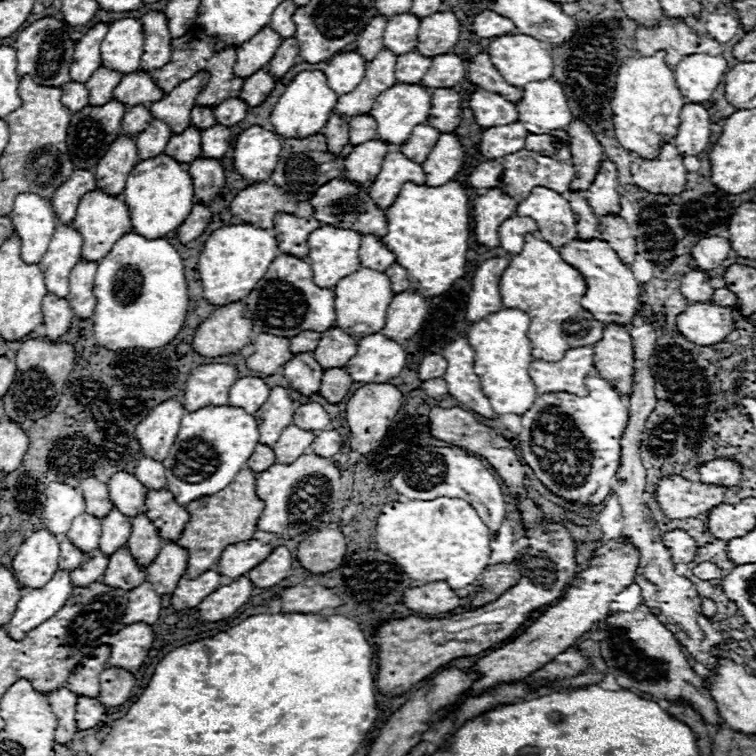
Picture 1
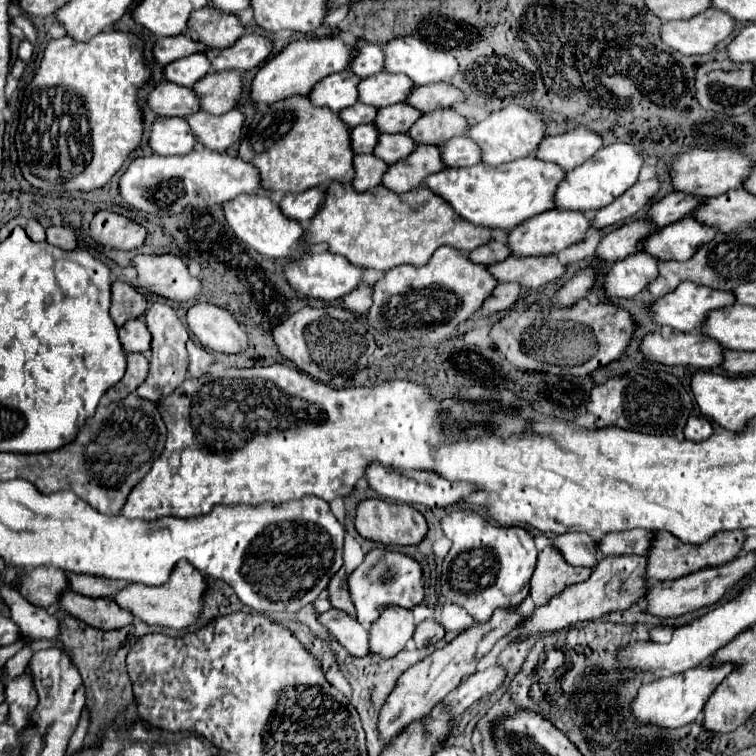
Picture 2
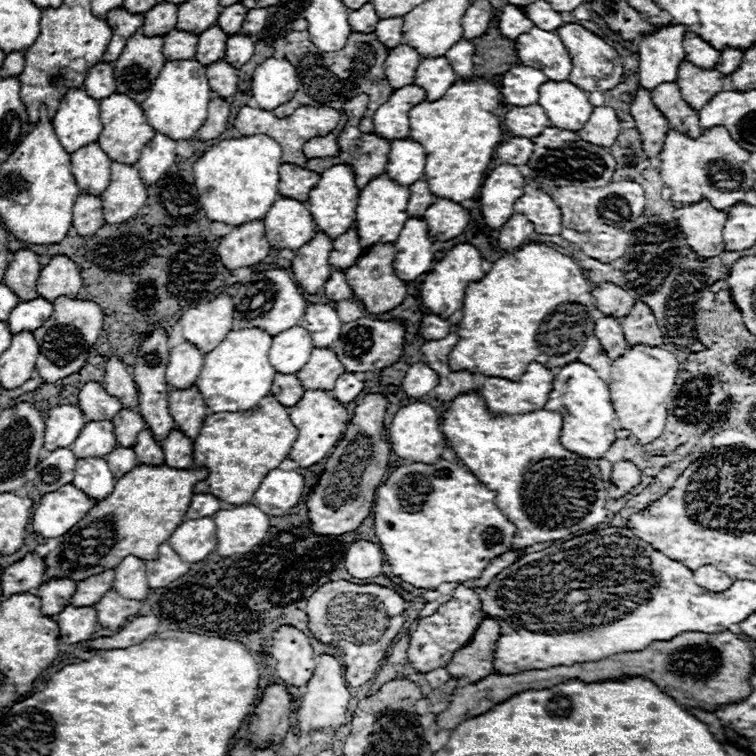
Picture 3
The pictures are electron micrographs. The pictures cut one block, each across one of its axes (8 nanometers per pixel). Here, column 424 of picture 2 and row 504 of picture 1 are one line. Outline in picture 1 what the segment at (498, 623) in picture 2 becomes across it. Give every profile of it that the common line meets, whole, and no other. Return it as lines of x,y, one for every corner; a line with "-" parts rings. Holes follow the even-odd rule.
666,476
656,484
656,500
668,518
696,518
722,502
726,488
706,486
682,476

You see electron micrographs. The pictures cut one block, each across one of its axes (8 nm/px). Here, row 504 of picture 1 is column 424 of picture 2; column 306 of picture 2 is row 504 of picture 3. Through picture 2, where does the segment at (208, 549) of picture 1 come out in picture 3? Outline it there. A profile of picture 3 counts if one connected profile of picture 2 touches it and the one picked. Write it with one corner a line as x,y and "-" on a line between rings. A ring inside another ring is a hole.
266,396
248,412
218,412
206,416
194,440
194,466
206,466
208,478
194,486
194,494
206,492
234,506
248,504
264,476
288,458
296,436
298,430
288,418
288,408
280,406
274,396

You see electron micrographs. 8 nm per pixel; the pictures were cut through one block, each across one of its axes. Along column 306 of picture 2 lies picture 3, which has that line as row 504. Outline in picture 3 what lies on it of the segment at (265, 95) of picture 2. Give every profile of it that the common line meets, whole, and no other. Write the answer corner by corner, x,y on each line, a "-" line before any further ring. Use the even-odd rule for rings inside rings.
72,484
44,494
32,514
32,528
42,538
58,538
66,534
94,506
94,500
84,496

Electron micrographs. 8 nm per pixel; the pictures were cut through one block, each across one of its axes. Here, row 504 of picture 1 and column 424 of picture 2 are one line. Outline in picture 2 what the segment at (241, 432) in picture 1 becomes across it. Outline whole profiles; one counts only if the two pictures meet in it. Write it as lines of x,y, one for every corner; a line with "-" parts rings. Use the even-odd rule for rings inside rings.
528,156
526,160
514,160
502,166
476,164
472,168
446,168
434,176
428,176
424,186
436,194
442,194
464,220
476,226
490,226
497,240
504,242
512,228
556,206
554,194
564,176
566,172
558,164

